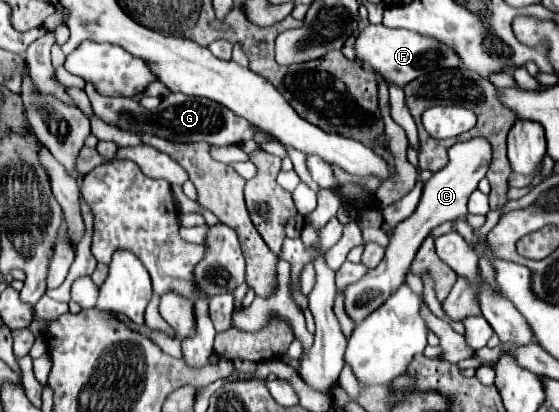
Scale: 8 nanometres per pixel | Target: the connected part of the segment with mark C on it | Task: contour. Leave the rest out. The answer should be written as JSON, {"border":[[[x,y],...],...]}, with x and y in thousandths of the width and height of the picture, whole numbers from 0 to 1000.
{"border":[[[850,330],[843,340],[818,345],[803,359],[803,398],[792,413],[778,417],[764,437],[746,510],[728,534],[721,534],[717,544],[707,549],[707,563],[696,583],[696,597],[692,597],[692,612],[689,612],[689,626],[682,631],[682,641],[674,650],[667,650],[664,660],[657,660],[657,670],[649,680],[642,680],[639,689],[624,694],[614,709],[617,714],[617,757],[628,767],[631,782],[646,782],[653,767],[660,767],[671,748],[678,748],[703,714],[703,704],[710,694],[721,689],[750,597],[767,573],[767,558],[782,553],[785,544],[792,544],[800,534],[835,519],[839,471],[846,461],[853,461],[853,442],[871,422],[878,379],[882,379],[882,354],[864,330]]]}

